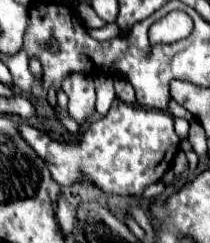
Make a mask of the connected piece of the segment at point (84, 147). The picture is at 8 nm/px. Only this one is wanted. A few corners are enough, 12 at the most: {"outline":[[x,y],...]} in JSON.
{"outline":[[114,99],[60,143],[18,129],[60,187],[140,195],[180,145],[168,111]]}

